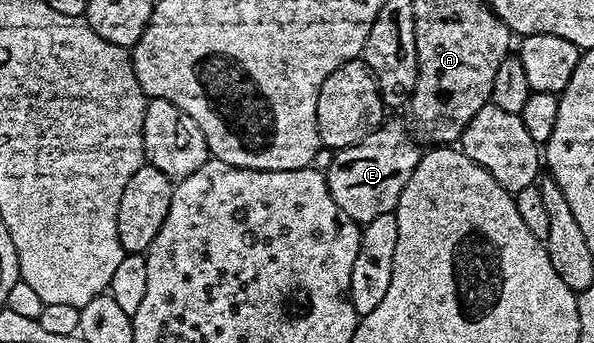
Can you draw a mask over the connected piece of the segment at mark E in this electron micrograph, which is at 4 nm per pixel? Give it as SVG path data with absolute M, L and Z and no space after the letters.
M388 119L359 143L338 149L326 167L326 180L331 196L341 212L364 226L382 214L394 213L403 186L407 184L421 157L420 145L414 135L399 120Z

